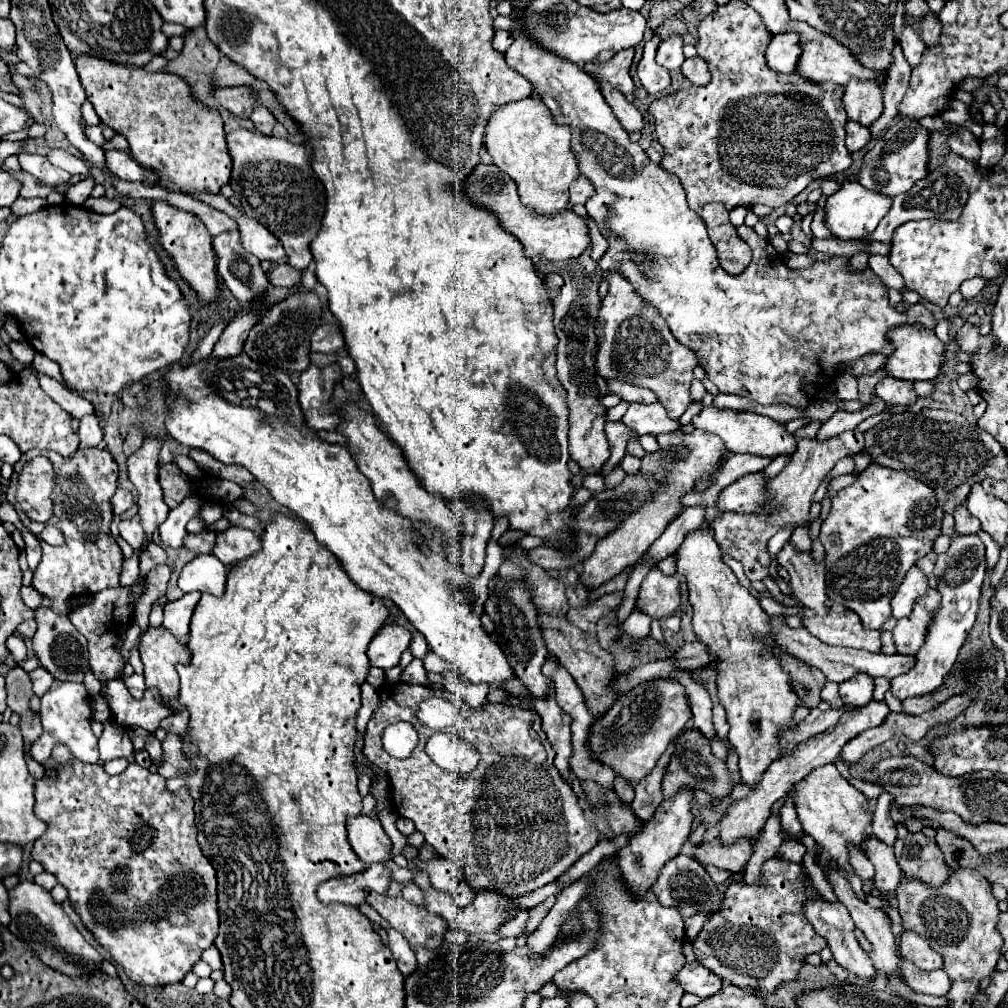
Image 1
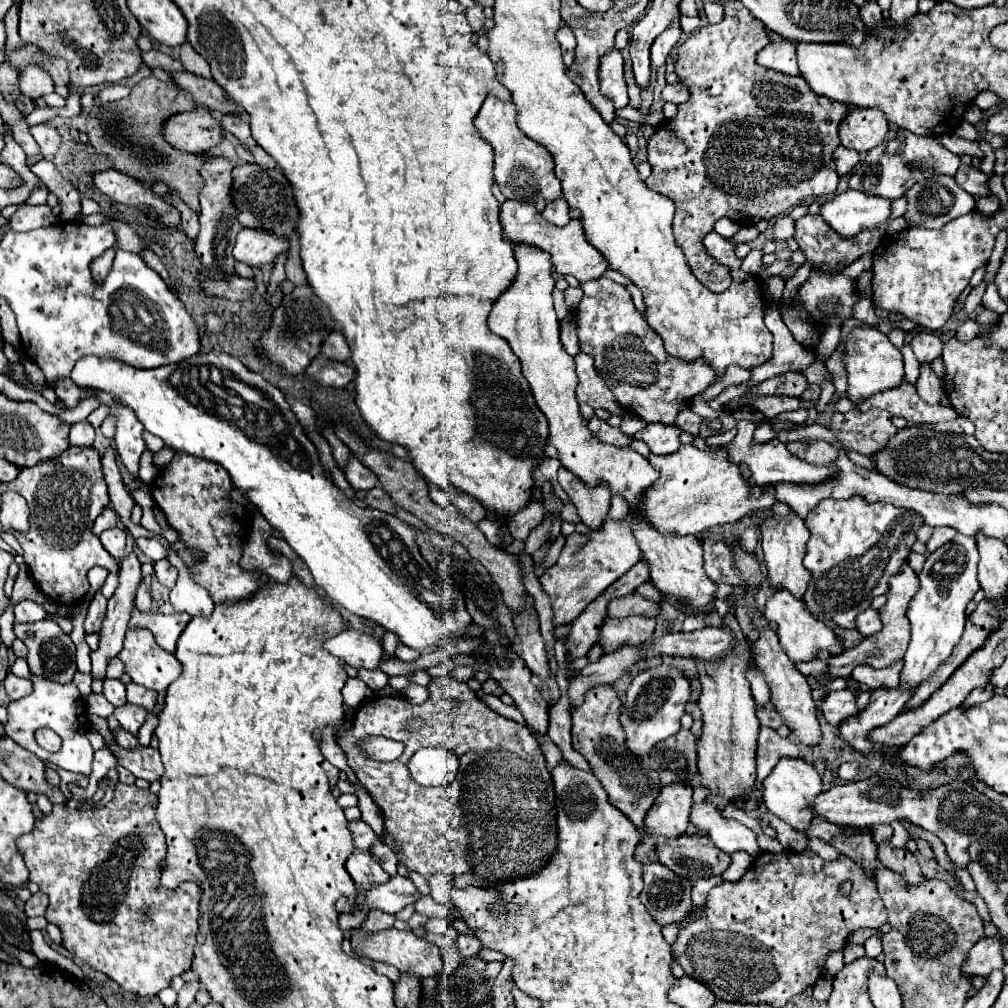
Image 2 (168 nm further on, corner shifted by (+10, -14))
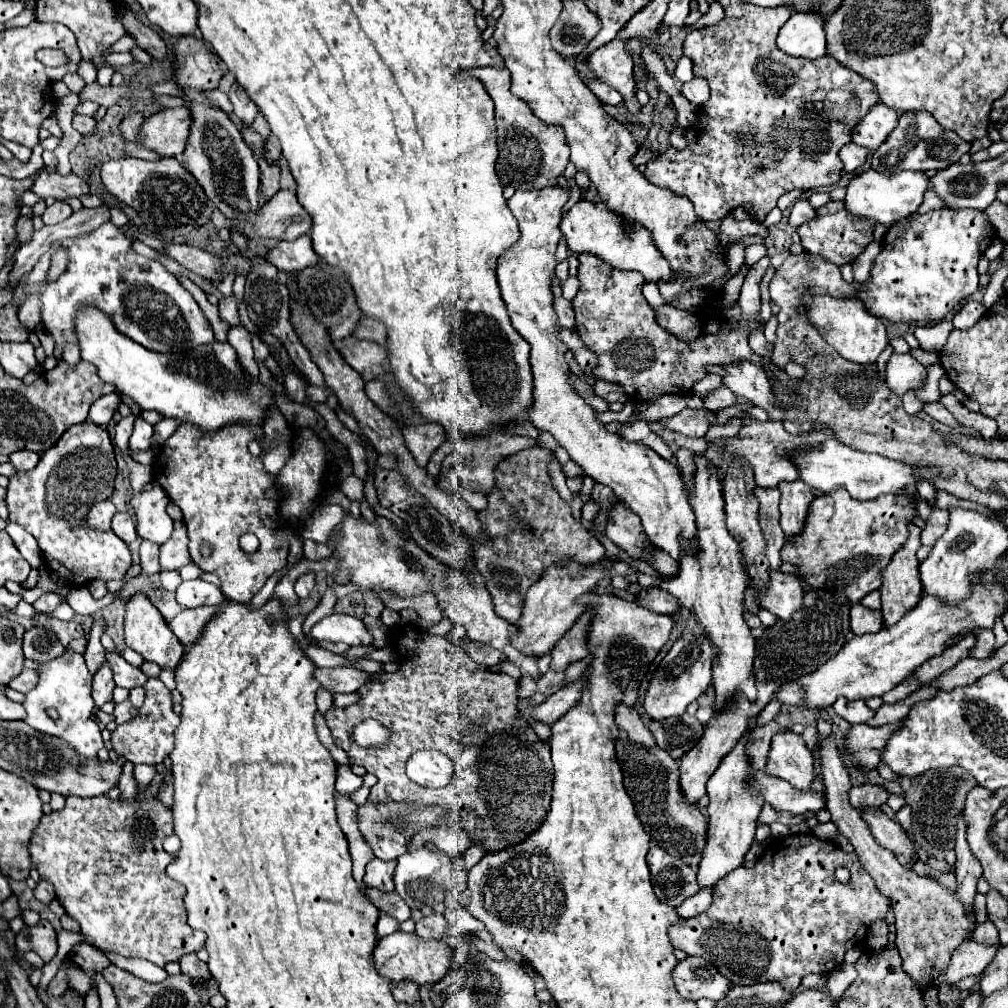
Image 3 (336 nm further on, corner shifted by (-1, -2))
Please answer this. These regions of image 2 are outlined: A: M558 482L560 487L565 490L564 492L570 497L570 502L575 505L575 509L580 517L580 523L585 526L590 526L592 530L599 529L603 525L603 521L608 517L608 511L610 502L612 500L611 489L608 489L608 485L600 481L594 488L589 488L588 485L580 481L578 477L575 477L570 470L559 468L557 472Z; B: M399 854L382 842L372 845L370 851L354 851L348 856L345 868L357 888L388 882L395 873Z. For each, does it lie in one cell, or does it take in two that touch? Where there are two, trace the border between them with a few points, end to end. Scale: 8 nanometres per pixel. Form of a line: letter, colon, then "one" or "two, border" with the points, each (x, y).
A: one
B: two, border (370, 850), (370, 853), (379, 861), (379, 864), (391, 877)

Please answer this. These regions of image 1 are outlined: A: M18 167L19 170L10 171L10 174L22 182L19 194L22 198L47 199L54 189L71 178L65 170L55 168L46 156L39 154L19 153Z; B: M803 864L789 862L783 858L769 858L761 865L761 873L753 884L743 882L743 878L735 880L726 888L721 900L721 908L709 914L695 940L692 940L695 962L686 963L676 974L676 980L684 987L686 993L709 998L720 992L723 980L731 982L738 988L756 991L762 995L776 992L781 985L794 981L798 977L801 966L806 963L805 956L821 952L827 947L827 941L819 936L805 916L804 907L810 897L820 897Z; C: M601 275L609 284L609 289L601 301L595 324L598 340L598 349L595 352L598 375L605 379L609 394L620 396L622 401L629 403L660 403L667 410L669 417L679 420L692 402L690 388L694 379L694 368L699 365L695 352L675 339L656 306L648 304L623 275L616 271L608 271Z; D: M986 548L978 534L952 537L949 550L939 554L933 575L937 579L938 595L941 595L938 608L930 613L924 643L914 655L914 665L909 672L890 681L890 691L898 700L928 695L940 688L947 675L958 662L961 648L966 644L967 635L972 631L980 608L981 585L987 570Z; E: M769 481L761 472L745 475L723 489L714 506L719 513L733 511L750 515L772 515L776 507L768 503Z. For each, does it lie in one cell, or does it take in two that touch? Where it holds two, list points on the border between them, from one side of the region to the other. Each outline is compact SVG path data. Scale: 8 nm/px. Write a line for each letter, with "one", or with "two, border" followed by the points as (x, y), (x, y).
A: two, border (20, 170), (27, 171), (54, 188)
B: two, border (696, 960), (710, 970), (723, 979)
C: two, border (605, 379), (618, 378), (630, 384), (646, 387), (659, 402)
D: one
E: one

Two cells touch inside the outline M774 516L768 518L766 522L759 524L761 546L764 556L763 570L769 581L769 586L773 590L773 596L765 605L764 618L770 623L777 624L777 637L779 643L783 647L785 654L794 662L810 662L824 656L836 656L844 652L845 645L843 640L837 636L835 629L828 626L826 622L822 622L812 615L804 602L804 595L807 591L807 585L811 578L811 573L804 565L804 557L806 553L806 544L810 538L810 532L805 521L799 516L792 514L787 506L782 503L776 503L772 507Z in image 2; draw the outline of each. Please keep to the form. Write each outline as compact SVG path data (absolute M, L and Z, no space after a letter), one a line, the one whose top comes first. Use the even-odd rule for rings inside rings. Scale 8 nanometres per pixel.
M776 503L772 509L774 516L759 524L762 551L765 554L764 575L766 575L773 592L790 592L795 598L804 600L807 585L811 578L811 573L804 565L806 544L810 538L809 529L805 526L805 521L792 514L785 504Z
M786 591L774 592L765 605L764 618L777 624L777 637L785 654L794 662L810 662L824 656L836 656L844 652L843 640L837 636L835 629L812 615L804 600L795 598Z

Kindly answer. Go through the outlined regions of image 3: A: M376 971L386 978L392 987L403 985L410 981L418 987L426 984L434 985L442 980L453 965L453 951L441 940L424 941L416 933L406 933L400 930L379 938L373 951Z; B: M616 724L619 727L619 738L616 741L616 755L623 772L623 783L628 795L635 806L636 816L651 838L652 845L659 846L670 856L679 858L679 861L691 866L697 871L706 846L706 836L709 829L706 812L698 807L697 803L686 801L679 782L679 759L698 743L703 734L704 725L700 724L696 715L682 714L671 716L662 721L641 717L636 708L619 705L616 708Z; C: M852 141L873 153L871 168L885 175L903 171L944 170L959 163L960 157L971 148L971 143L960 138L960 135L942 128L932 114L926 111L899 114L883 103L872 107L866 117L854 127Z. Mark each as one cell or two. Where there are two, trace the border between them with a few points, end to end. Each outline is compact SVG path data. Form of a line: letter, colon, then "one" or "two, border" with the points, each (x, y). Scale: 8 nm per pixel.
A: one
B: two, border (647, 720), (648, 728), (655, 742), (678, 761)
C: two, border (900, 114), (897, 124), (886, 139), (872, 152)

